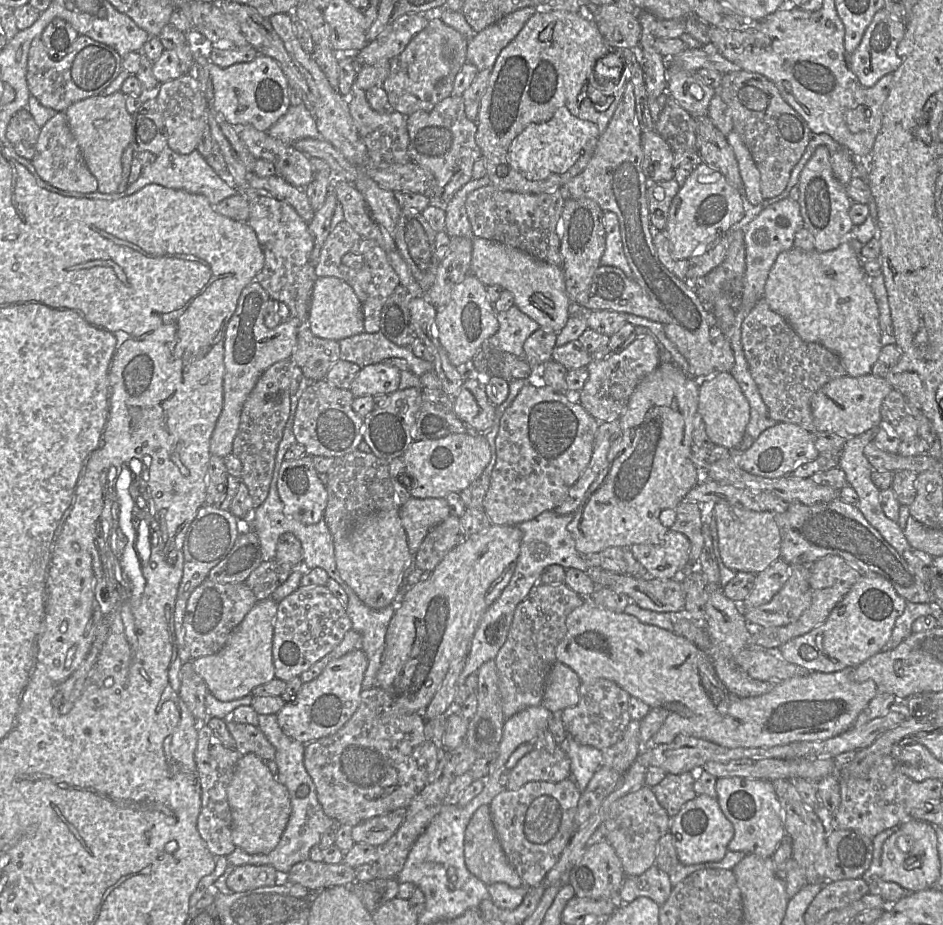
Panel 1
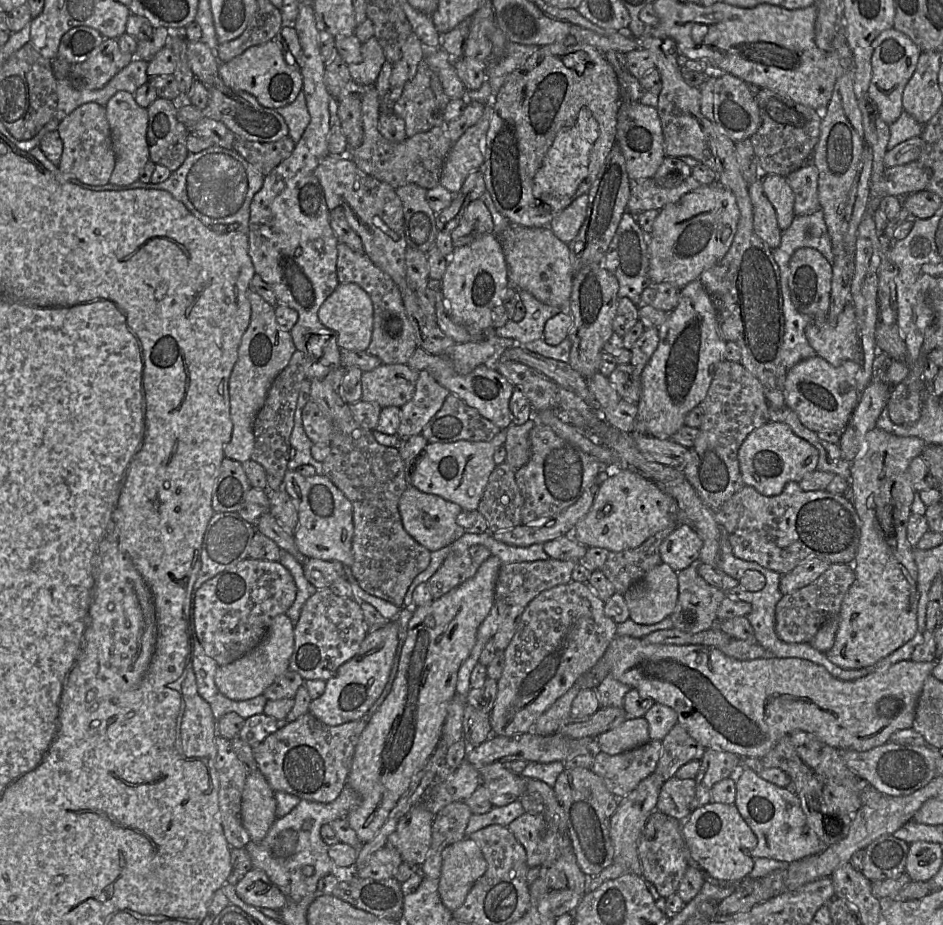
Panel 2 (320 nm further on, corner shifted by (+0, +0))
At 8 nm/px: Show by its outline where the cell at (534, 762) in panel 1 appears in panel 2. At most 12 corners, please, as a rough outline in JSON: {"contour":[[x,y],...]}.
{"contour":[[504,763],[479,774],[493,806],[519,800],[527,777]]}

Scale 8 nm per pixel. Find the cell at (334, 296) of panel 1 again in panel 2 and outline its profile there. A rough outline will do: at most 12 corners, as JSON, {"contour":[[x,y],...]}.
{"contour":[[339,283],[318,311],[341,350],[367,351],[373,304]]}

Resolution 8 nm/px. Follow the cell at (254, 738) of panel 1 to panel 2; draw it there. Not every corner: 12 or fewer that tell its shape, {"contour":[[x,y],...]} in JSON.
{"contour":[[307,713],[252,747],[273,791],[330,803],[367,723]]}

